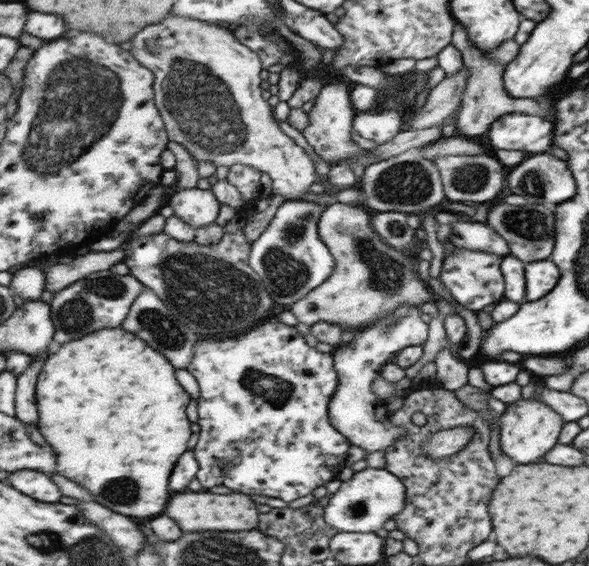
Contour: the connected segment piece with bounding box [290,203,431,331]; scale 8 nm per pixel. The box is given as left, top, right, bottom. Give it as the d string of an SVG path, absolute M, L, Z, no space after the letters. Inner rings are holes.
M333 203L319 215L316 231L333 257L333 270L319 286L293 302L290 310L299 323L311 327L319 322L336 325L343 330L360 330L393 312L401 304L417 307L431 301L423 282L415 274L415 262L393 250L369 228L369 216L355 204Z

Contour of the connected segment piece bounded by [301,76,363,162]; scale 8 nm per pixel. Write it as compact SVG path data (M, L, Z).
M341 76L331 78L323 85L320 92L314 98L313 107L307 112L307 126L303 128L301 134L305 138L305 142L313 148L313 152L324 161L337 161L351 158L351 155L357 155L363 150L357 148L357 144L349 138L349 128L351 128L351 120L353 118L353 110L351 110L351 101L349 100L349 90L351 86L341 80Z

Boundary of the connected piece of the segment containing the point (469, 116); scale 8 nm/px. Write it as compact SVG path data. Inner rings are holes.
M455 21L453 26L453 34L451 34L450 44L453 45L462 56L462 63L467 68L467 79L465 79L465 90L461 93L460 108L458 108L455 128L462 138L473 140L475 136L483 134L487 130L487 126L499 118L499 114L520 113L533 114L533 116L550 119L555 112L553 108L540 108L533 99L527 98L511 98L507 96L507 92L502 85L502 74L504 71L504 64L499 61L491 61L487 57L481 55L481 51L475 48L469 38L467 32L461 24Z

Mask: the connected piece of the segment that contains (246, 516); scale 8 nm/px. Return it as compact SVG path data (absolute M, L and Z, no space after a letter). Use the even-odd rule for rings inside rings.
M189 492L171 498L169 510L165 510L185 532L241 532L259 526L257 504L247 494L211 494L211 492Z

